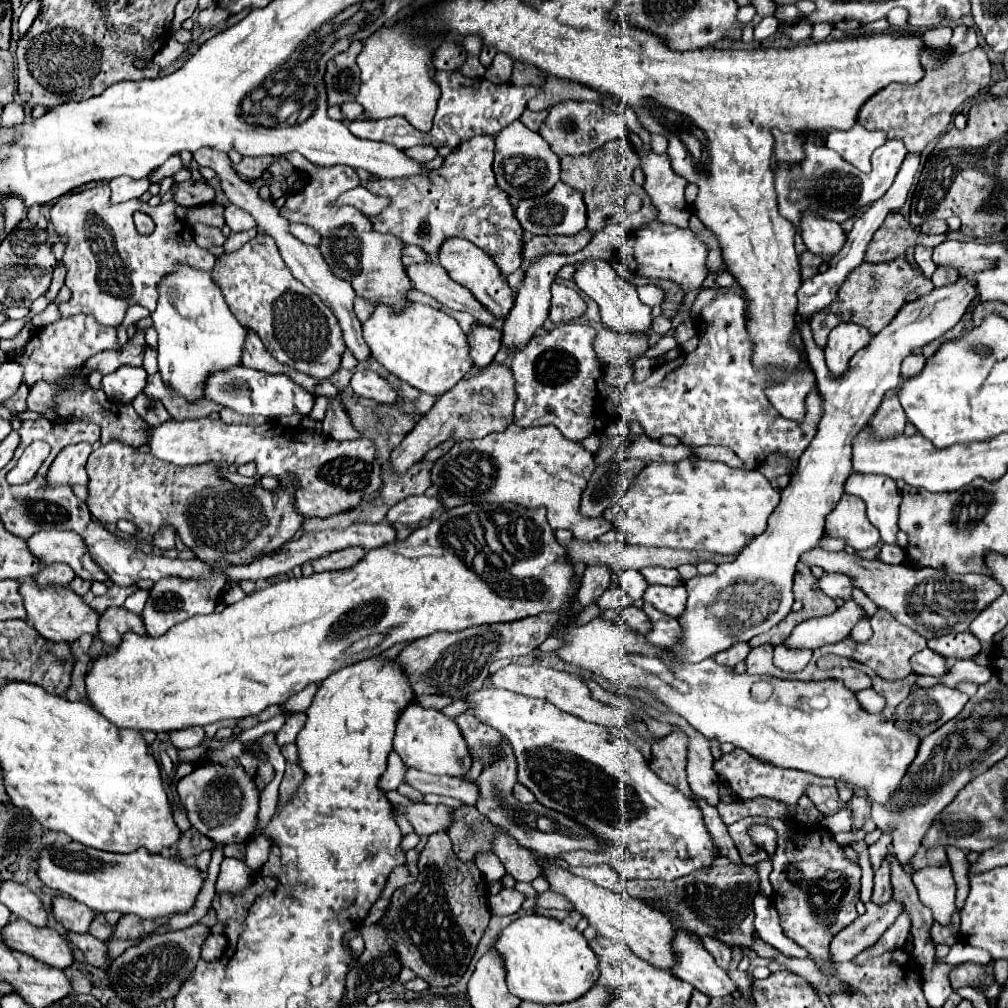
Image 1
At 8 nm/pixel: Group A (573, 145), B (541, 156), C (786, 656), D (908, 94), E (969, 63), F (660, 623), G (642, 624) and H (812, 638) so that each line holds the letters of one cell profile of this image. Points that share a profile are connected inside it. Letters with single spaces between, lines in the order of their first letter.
A
B
C
D E
F
G
H

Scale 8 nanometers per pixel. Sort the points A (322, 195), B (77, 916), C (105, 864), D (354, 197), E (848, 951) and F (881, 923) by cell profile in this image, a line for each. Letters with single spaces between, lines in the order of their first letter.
A
B
C
D
E F

